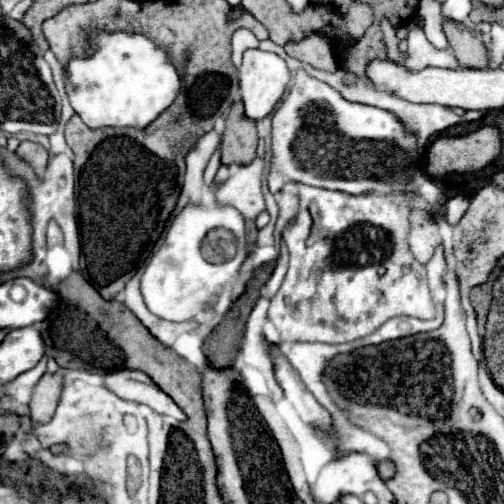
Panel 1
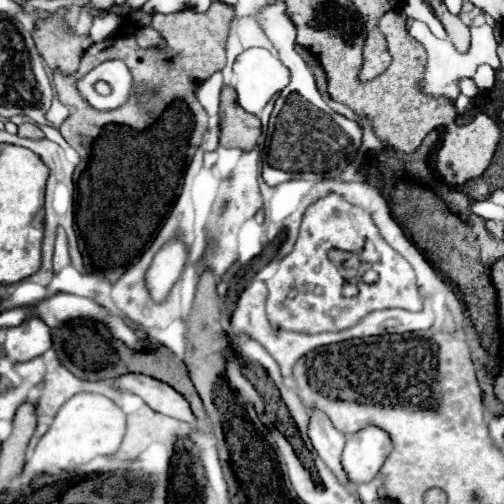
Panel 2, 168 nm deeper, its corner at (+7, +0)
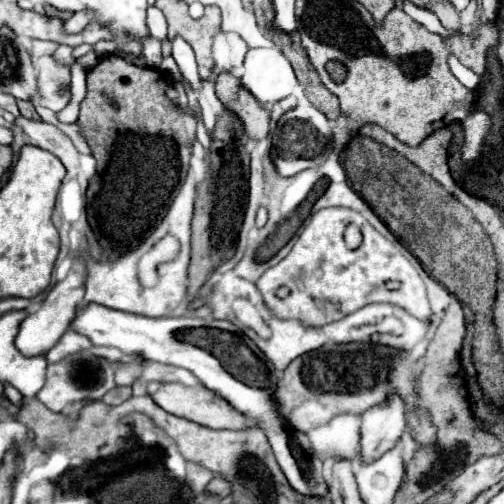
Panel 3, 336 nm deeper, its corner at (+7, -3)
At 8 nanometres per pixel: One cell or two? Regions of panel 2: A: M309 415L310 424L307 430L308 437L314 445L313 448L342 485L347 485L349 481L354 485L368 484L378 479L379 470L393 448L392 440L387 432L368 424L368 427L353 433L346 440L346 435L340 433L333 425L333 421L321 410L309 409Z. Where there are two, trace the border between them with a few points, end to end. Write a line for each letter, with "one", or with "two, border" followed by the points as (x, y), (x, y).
A: two, border (347, 440), (340, 453), (340, 464), (348, 481)

